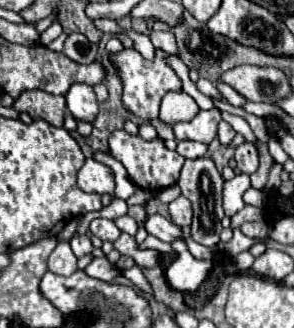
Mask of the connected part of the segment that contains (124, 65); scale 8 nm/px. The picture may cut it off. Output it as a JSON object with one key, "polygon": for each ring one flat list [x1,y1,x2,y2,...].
{"polygon":[[125,49,121,53,115,53,113,57,117,57,117,67,119,67,119,73,123,79,123,95,121,95,123,107,143,121,157,119,163,95,167,91,179,91,181,89,181,79,175,75,175,71,163,59,165,53,157,49,155,59,147,61,135,49]]}

